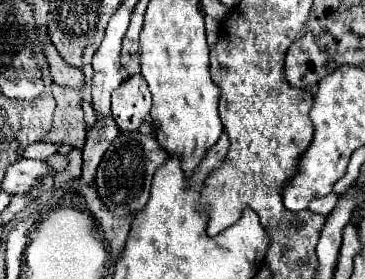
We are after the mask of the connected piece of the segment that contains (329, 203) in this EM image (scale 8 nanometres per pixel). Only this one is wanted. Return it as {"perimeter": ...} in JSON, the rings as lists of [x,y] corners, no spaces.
{"perimeter":[[[329,193],[327,197],[317,197],[317,199],[313,199],[311,203],[309,203],[309,211],[313,211],[313,213],[321,213],[321,215],[329,215],[331,211],[333,211],[333,207],[335,207],[335,203],[337,203],[337,195],[335,193]]]}

